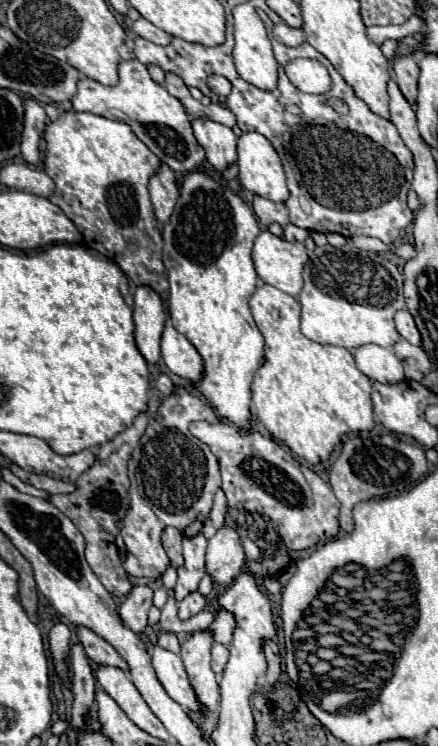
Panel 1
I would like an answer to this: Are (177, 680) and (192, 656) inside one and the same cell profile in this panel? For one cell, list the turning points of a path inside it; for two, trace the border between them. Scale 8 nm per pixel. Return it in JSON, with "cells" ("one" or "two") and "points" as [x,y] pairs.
{"cells":"two","points":[[179,654],[184,663],[186,674],[189,676],[190,686],[193,688],[194,696],[198,699],[199,704],[199,709],[187,709]]}

